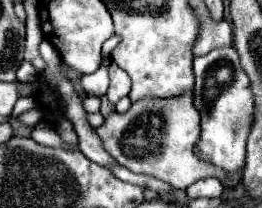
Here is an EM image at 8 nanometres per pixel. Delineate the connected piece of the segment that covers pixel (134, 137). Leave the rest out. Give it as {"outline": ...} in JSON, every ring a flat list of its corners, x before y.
{"outline":[[192,91,172,99,142,97,126,113,112,111,94,131,114,161,134,173,158,177,176,189,186,189,204,177,216,177,224,183,224,169,216,169,216,165,194,153,196,141,200,139,200,115,192,105]]}

